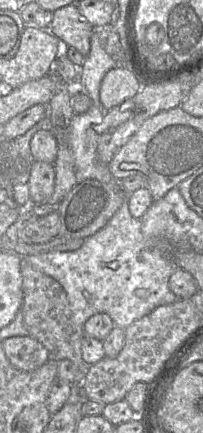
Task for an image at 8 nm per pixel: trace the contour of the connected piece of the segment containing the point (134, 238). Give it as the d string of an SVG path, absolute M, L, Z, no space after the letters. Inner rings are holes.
M127 200L103 228L84 239L79 249L51 251L21 258L62 285L75 321L80 324L84 324L94 314L106 313L112 318L114 327L125 329L156 307L178 299L169 287L169 278L177 267L170 258L147 245L141 221L131 215Z

